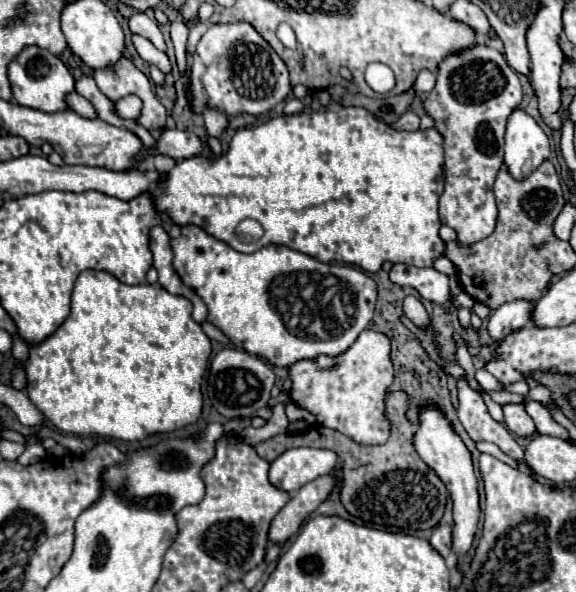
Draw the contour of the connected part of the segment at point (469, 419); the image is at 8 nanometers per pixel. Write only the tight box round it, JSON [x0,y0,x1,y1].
[457,380,523,464]

